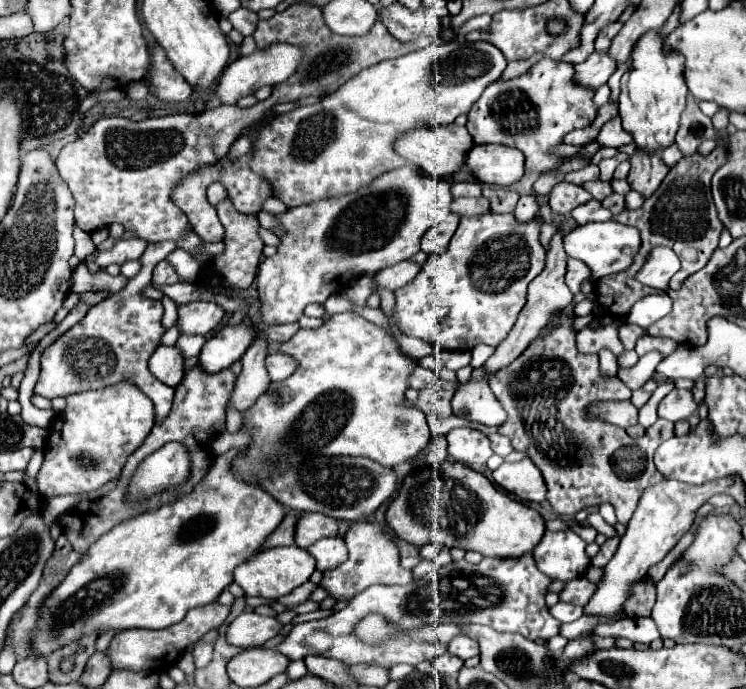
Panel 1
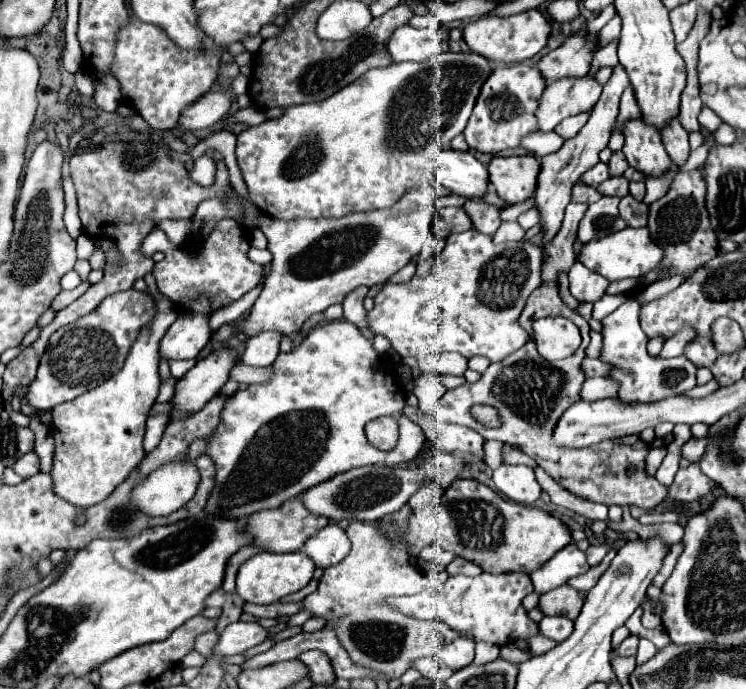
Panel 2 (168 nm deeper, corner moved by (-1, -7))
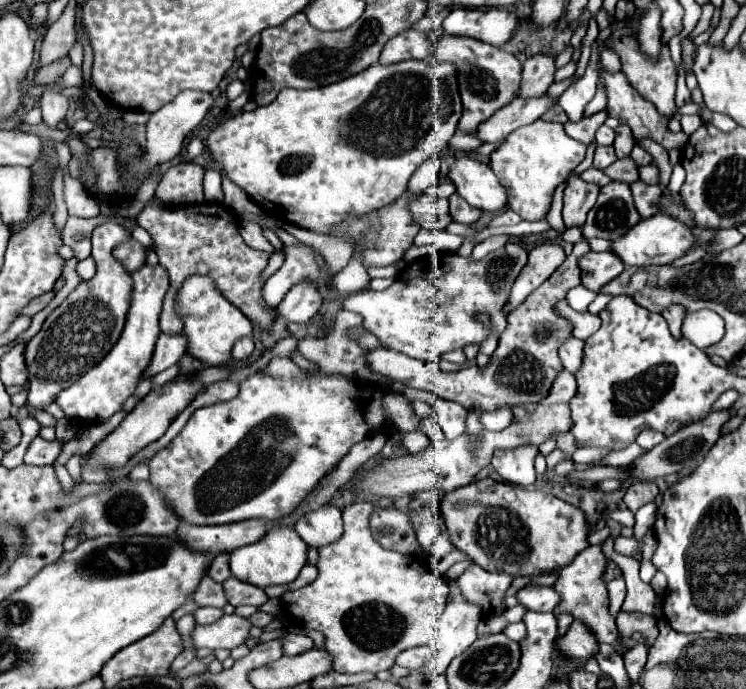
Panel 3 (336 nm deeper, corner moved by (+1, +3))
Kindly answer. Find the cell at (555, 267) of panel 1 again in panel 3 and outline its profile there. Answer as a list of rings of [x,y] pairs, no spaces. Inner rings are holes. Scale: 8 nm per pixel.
[[[579,174],[569,176],[565,196],[563,196],[563,220],[567,228],[571,226],[581,228],[585,224],[585,216],[593,206],[593,202],[597,200],[599,190],[601,188],[597,184],[585,182]]]

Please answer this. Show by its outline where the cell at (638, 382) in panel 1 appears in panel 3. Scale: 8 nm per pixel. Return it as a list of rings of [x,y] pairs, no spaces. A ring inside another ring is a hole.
[[[699,310],[683,318],[683,336],[695,346],[705,349],[717,344],[723,336],[723,320],[713,310]]]

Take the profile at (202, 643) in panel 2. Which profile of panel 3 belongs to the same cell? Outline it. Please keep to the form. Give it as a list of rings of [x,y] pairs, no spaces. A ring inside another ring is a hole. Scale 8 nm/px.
[[[205,606],[205,608],[197,608],[197,610],[195,610],[195,620],[197,620],[199,624],[217,622],[221,616],[223,616],[223,610],[221,610],[221,608],[213,608],[213,606]]]

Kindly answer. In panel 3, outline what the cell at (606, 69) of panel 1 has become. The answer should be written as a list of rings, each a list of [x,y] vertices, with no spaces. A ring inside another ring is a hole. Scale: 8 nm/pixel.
[[[539,96],[529,100],[517,98],[509,102],[509,106],[497,110],[493,118],[481,122],[481,126],[477,126],[477,134],[471,134],[471,136],[479,138],[481,142],[499,142],[519,126],[531,124],[537,118],[541,118],[541,114],[555,104],[557,104],[557,98],[549,98],[549,96]]]

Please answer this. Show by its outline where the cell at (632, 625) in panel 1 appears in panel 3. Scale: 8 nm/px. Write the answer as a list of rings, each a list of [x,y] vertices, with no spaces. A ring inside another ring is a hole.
[[[603,544],[589,546],[583,550],[569,566],[559,570],[559,578],[553,588],[557,588],[557,594],[561,594],[561,602],[557,604],[557,610],[553,610],[555,616],[559,614],[571,614],[575,620],[581,620],[599,642],[613,644],[619,654],[625,654],[625,650],[631,646],[629,640],[619,640],[619,632],[615,626],[615,618],[609,612],[609,593],[603,574],[607,570],[607,558],[603,554]]]

